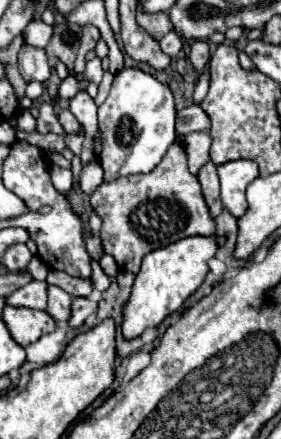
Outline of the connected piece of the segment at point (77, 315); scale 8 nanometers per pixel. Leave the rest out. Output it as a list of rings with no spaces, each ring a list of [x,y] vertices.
[[[74,298],[72,300],[72,314],[70,314],[70,318],[68,318],[68,326],[70,328],[80,328],[82,326],[82,322],[90,316],[90,314],[94,314],[96,312],[96,302],[92,302],[92,300],[88,300],[88,298]]]

